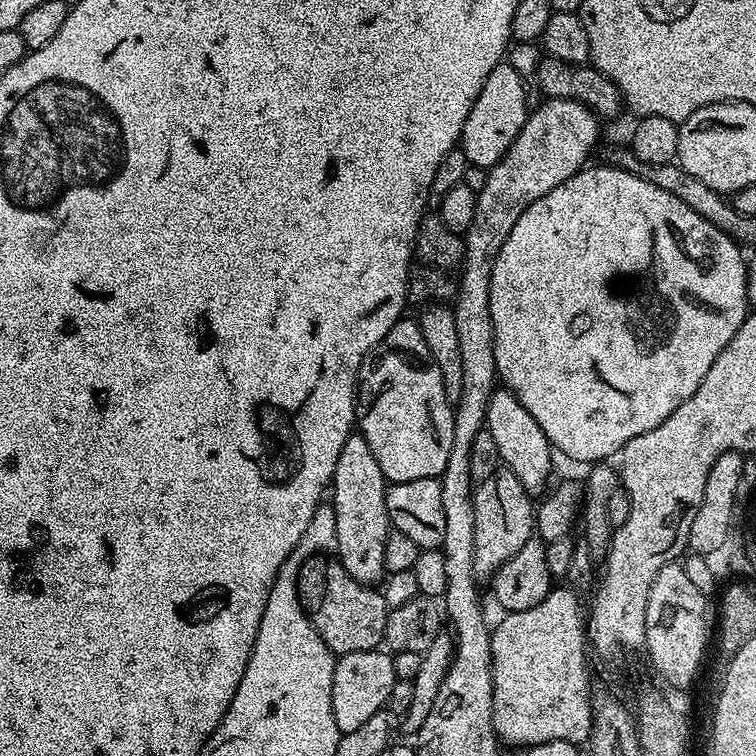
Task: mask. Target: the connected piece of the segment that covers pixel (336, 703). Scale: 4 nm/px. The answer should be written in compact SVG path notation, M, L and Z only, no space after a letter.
M373 650L339 657L332 683L332 709L334 722L341 734L358 730L358 726L363 726L369 718L374 718L374 714L385 711L395 681L394 662L387 651Z

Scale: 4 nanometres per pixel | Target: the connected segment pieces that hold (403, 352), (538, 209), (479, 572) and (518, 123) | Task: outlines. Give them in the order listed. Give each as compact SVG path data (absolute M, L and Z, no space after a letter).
M402 318L393 328L388 331L386 338L372 352L371 356L364 361L360 368L360 379L356 389L356 423L359 435L366 438L366 446L370 446L370 454L374 454L374 459L378 462L378 470L382 470L385 481L388 484L398 482L414 482L414 478L438 478L446 470L446 462L450 458L450 446L454 446L454 404L446 398L446 386L442 386L442 374L438 366L432 363L428 355L426 338L422 338L420 325L415 319Z
M585 166L576 172L562 186L554 186L550 194L542 194L524 211L522 218L514 222L514 230L506 234L502 250L498 250L496 261L492 263L490 278L490 318L494 322L494 358L499 383L507 391L513 392L534 414L534 422L542 426L542 434L552 443L553 449L572 460L581 460L584 466L607 461L608 456L623 453L630 438L662 426L694 390L706 378L706 370L714 366L714 358L726 350L726 342L738 334L738 326L748 317L750 305L746 294L746 274L748 265L741 245L737 244L718 226L706 222L702 214L690 210L686 202L658 190L641 176L628 172L625 168L592 168Z
M499 467L490 478L475 485L474 498L474 570L477 577L491 577L528 539L534 535L534 500L506 467Z
M507 62L494 66L486 82L482 82L482 90L474 106L470 106L470 114L466 114L466 126L462 126L458 147L466 154L469 164L493 168L504 157L506 150L510 150L514 138L518 138L529 111L528 88L518 70Z

